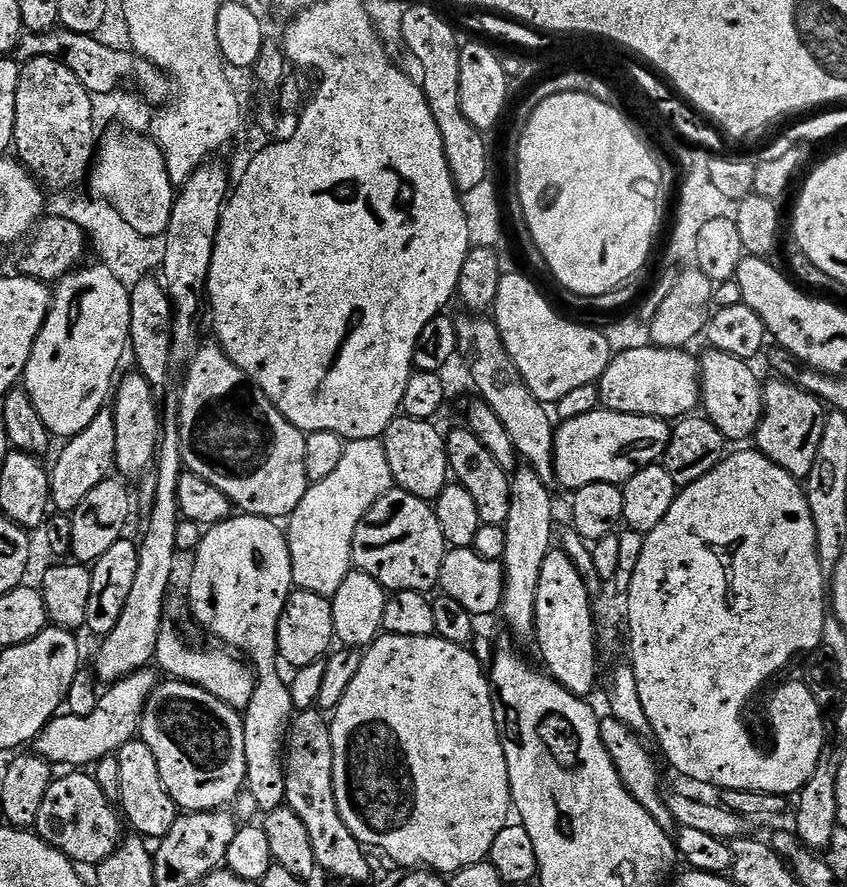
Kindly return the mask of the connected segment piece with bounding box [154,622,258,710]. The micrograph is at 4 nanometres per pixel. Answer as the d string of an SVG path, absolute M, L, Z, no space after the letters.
M168 622L158 634L154 664L161 673L164 671L168 672L164 674L175 674L188 684L196 684L202 690L206 690L206 694L214 694L214 698L218 698L218 702L226 702L226 706L230 706L233 710L247 710L254 698L254 690L258 683L256 669L252 667L251 663L241 659L239 655L228 650L220 651L224 652L211 652L208 648L195 648L172 625L172 622Z

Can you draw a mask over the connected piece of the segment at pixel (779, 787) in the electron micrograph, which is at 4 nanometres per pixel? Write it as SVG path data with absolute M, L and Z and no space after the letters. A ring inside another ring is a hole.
M758 450L752 452L736 452L725 455L724 460L710 474L698 478L698 482L677 491L674 506L670 506L670 514L658 522L654 531L647 533L642 546L642 558L638 558L638 570L634 570L634 578L630 582L630 590L626 593L628 600L628 630L626 626L626 644L632 647L630 663L638 682L639 697L643 709L653 728L655 742L660 743L664 756L669 765L681 772L689 781L697 780L700 784L713 784L724 792L738 790L746 782L747 787L757 788L759 792L773 792L779 796L791 797L799 793L804 784L814 774L818 766L818 758L824 745L824 718L820 715L820 704L814 698L811 687L807 683L784 684L772 696L772 709L766 712L770 721L772 741L778 751L770 761L763 763L760 752L752 749L752 744L745 739L745 732L736 723L743 714L741 705L745 700L757 695L764 680L777 675L779 664L785 663L788 656L797 648L808 648L817 640L824 640L824 612L826 616L826 576L819 570L813 572L788 572L788 556L809 556L812 562L818 561L816 549L816 531L814 518L810 514L808 498L804 495L801 481L786 470L782 470L770 458L766 458Z

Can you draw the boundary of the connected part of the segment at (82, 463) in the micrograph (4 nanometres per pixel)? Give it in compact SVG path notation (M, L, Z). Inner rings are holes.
M111 411L100 412L86 430L71 437L60 452L56 465L51 465L52 499L55 511L60 514L71 514L76 507L103 480L109 479L116 462L116 418Z

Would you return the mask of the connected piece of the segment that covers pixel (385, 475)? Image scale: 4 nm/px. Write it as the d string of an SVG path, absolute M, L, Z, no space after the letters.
M379 439L349 440L345 443L344 453L334 474L322 478L322 482L317 484L309 483L302 502L298 502L298 506L286 520L288 549L292 559L292 582L299 591L322 594L329 598L336 595L338 586L342 586L349 572L353 571L352 543L362 518L371 510L374 502L378 502L378 498L392 491L393 487L390 462Z

